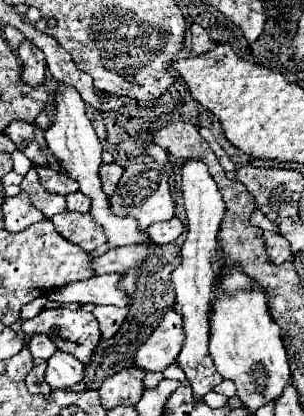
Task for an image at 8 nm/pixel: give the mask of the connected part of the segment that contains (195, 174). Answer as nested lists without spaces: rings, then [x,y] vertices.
[[[184,160],[182,162],[182,198],[184,198],[184,212],[188,222],[188,236],[182,244],[180,264],[172,272],[172,284],[176,292],[176,308],[184,318],[184,346],[178,354],[178,364],[184,370],[186,378],[190,380],[190,388],[196,398],[202,398],[214,386],[218,386],[224,378],[214,370],[210,352],[208,352],[208,330],[206,330],[206,306],[210,302],[212,280],[216,278],[214,258],[218,252],[218,228],[226,214],[226,204],[222,194],[210,178],[208,166],[200,160]]]

